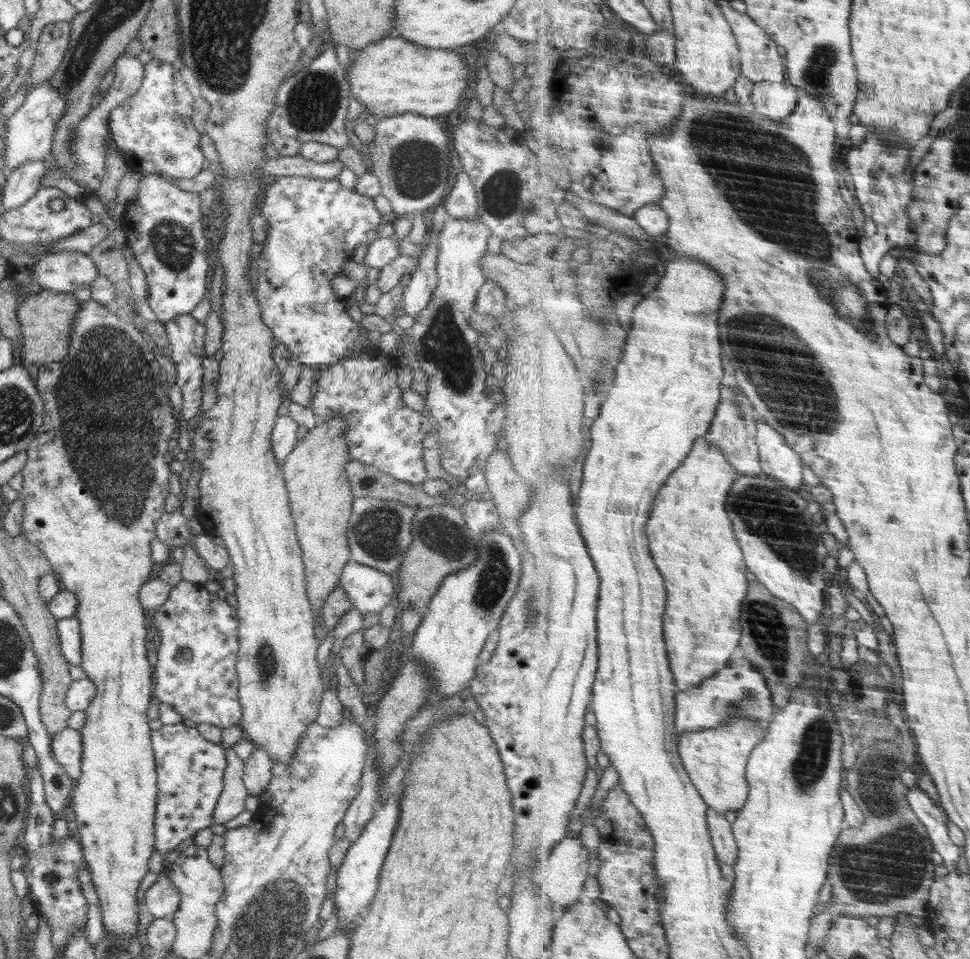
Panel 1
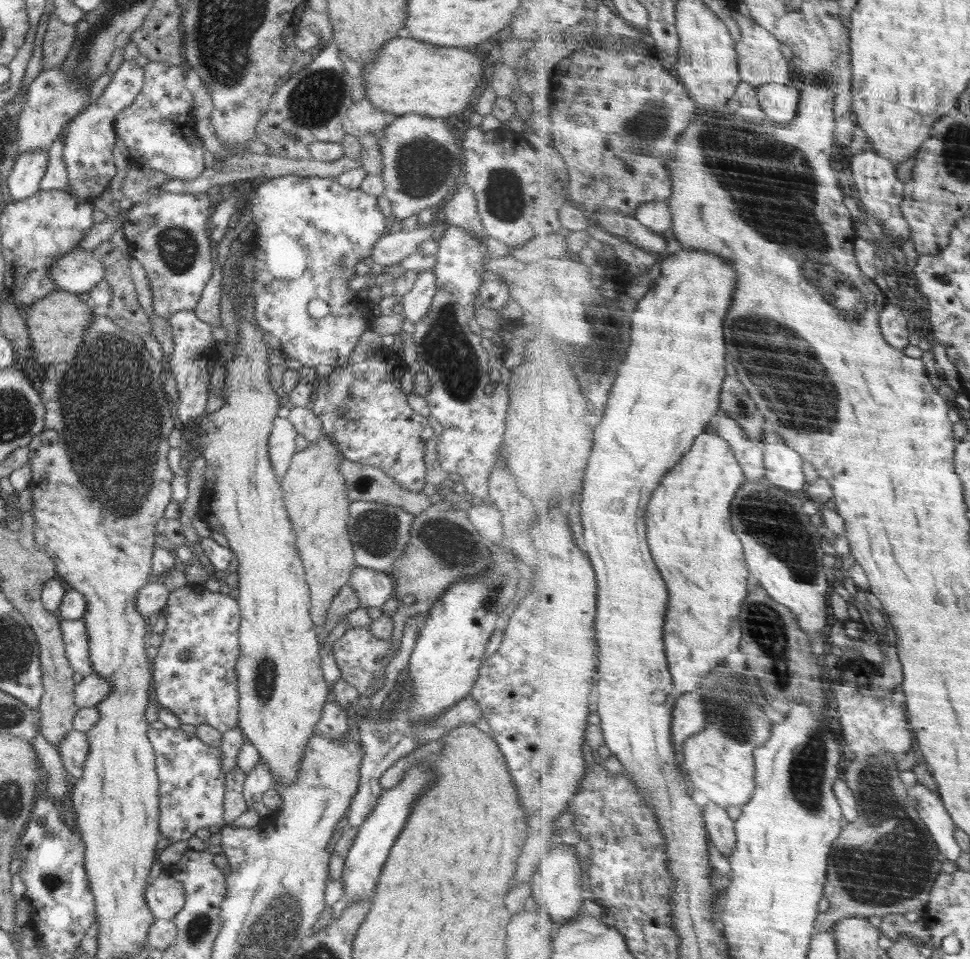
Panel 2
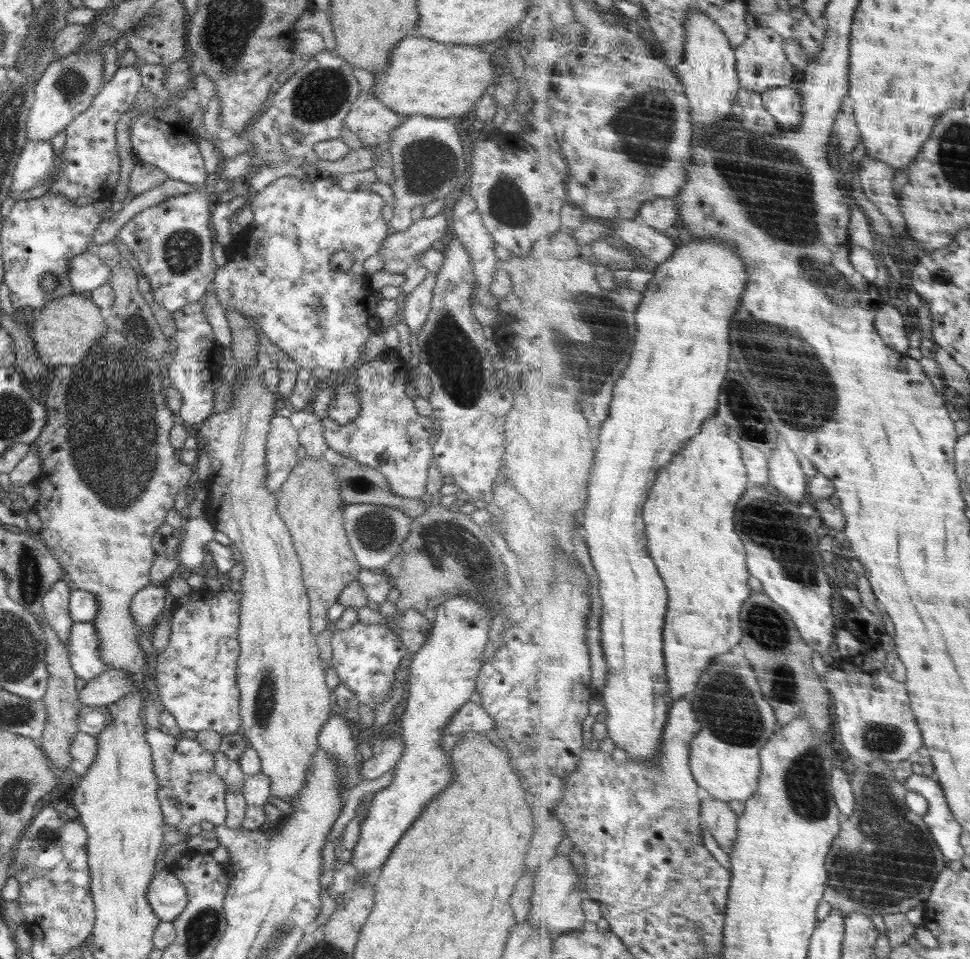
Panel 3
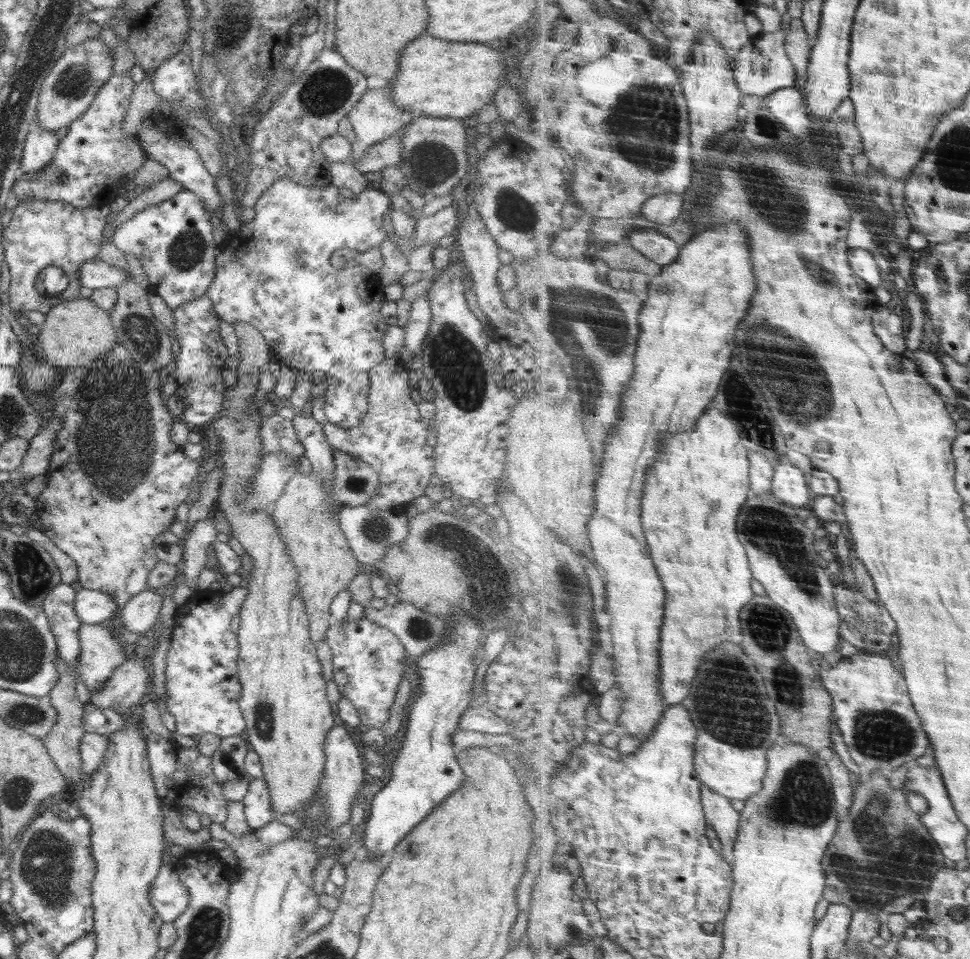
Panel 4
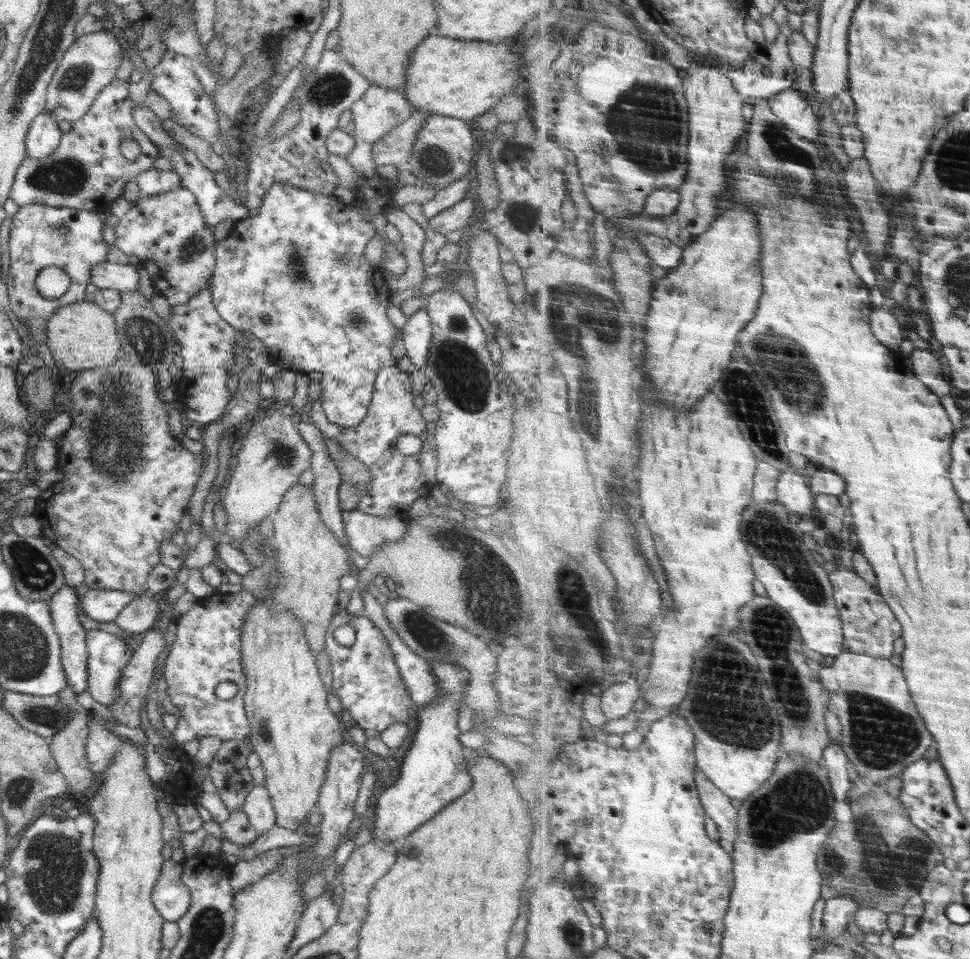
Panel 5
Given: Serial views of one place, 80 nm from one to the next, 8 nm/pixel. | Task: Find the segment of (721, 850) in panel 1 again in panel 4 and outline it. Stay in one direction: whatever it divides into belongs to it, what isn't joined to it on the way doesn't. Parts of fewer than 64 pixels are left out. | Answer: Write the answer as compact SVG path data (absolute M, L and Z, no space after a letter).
M703 785L703 803L707 821L717 831L723 843L723 855L734 864L734 851L739 843L741 812L732 806L732 799L716 792L708 785Z

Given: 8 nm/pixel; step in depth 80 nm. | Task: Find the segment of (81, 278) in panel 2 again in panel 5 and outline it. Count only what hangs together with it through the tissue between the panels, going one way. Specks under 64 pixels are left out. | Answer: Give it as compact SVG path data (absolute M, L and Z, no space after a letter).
M108 261L94 265L91 270L90 284L97 288L109 288L118 292L139 291L137 268L128 264L118 264Z

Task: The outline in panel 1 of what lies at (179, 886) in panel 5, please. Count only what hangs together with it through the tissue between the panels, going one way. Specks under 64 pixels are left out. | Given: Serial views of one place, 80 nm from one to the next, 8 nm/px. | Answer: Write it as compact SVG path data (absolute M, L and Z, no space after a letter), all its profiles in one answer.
M158 875L156 881L144 893L144 904L154 918L171 917L180 904L180 891L169 875Z

